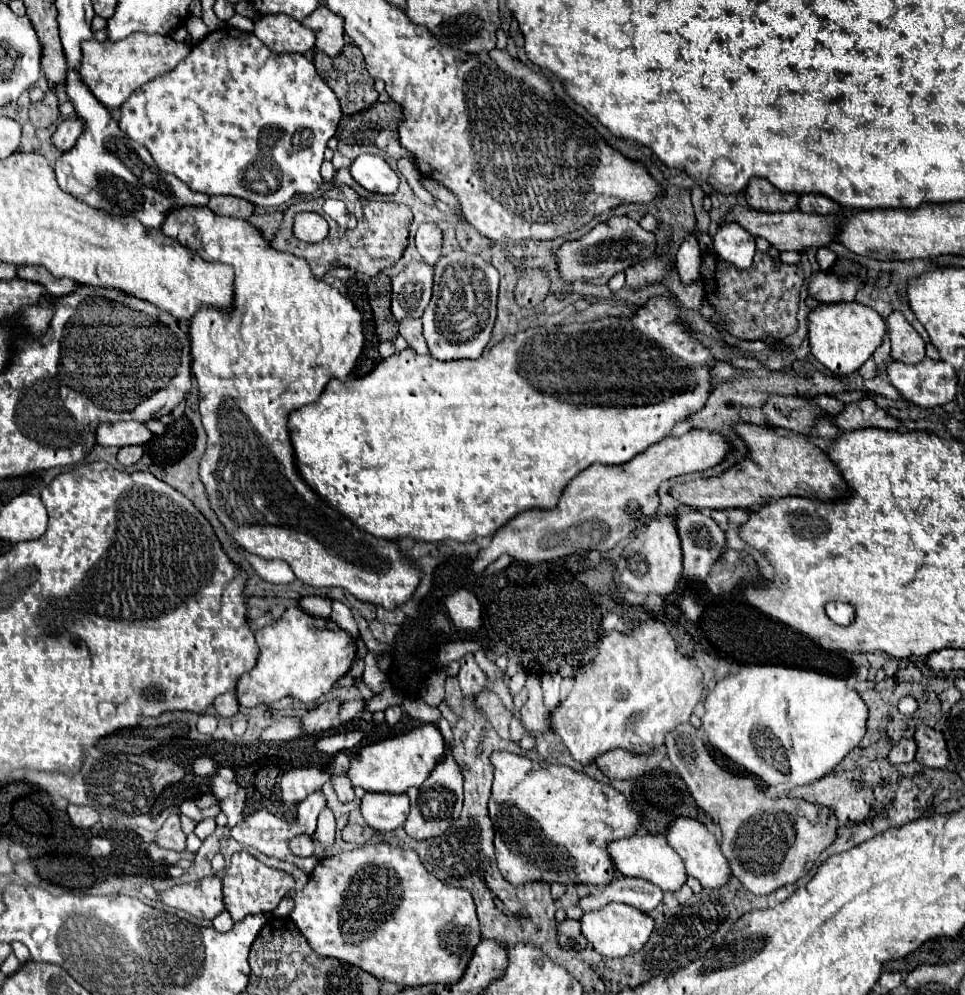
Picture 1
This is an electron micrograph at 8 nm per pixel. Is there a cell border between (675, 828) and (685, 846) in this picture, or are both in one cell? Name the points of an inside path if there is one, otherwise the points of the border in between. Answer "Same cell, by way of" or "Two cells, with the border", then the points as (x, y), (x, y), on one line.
Same cell, by way of (682, 837)

